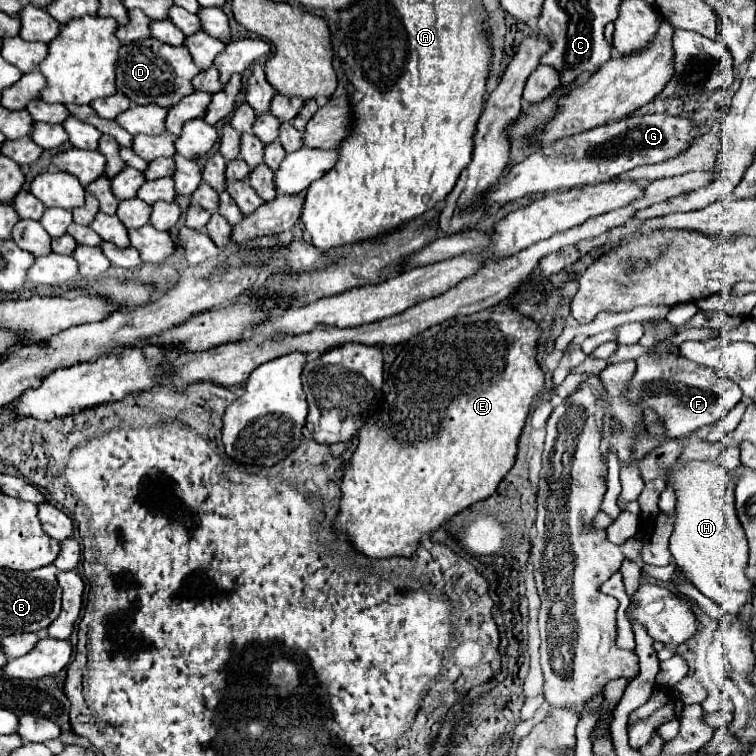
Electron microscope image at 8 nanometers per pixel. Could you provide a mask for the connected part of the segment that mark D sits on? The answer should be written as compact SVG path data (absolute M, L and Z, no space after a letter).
M145 38L143 42L123 44L117 60L117 90L125 94L133 104L157 104L157 106L173 106L185 94L193 92L191 78L199 74L199 68L189 58L185 46L169 46L161 44L153 38Z

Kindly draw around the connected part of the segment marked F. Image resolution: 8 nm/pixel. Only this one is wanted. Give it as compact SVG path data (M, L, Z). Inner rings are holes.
M643 354L637 358L637 370L633 374L633 378L627 384L629 388L627 392L627 400L633 406L639 406L641 410L641 424L637 430L637 434L633 436L633 460L625 466L621 466L621 494L619 494L619 504L629 502L629 500L637 500L641 490L643 490L643 478L639 472L637 462L643 460L651 450L655 450L657 446L661 446L665 440L669 438L681 438L687 436L695 430L699 430L701 426L709 426L721 418L725 418L725 414L741 400L743 390L729 378L721 378L715 374L715 370L695 364L691 360L687 360L681 354ZM645 410L653 410L663 426L663 434L651 436L647 422L645 422Z

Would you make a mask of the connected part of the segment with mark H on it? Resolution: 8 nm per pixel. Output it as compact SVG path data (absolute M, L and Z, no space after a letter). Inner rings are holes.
M689 462L673 474L677 492L677 520L669 538L669 550L675 564L699 588L729 614L739 614L755 598L753 582L747 578L749 544L745 530L735 514L735 494L731 472L715 462Z

